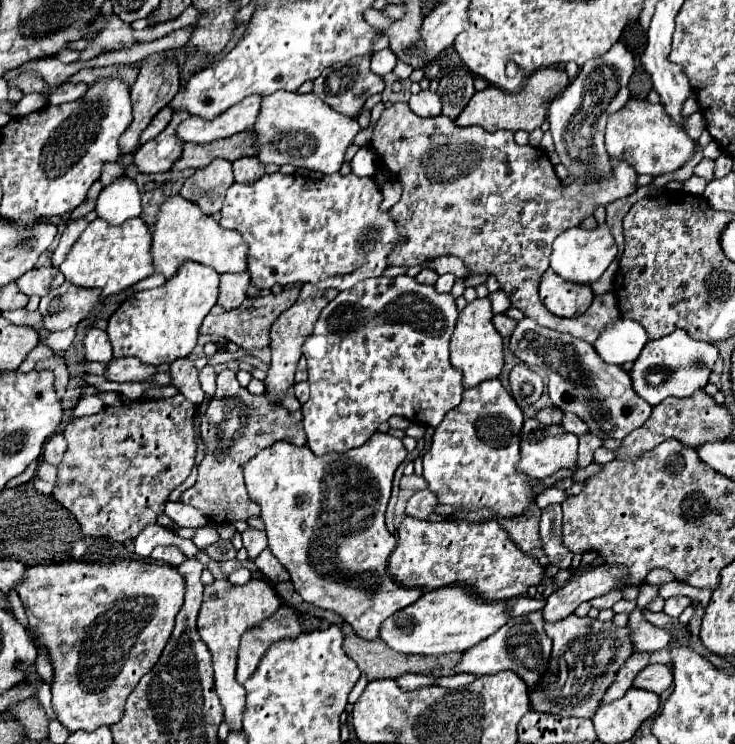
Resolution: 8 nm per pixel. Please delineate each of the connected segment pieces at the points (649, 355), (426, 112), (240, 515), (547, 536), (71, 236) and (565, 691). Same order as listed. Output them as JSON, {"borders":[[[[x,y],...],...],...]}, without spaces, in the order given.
{"borders":[[[[675,330],[657,340],[649,340],[629,372],[633,390],[651,406],[661,404],[667,396],[691,396],[695,390],[705,388],[717,356],[717,346],[709,342],[697,342],[683,330]]],[[[421,90],[419,94],[411,96],[409,106],[417,116],[423,116],[423,118],[441,114],[441,100],[437,92],[431,92],[431,90]]],[[[223,370],[217,376],[217,394],[201,420],[201,436],[207,444],[207,456],[199,464],[197,482],[183,492],[181,502],[199,508],[217,524],[259,516],[259,504],[247,496],[243,482],[243,466],[247,460],[279,440],[287,440],[295,446],[307,444],[301,410],[289,412],[281,404],[269,402],[265,396],[253,396],[247,388],[239,386],[233,370]]],[[[551,504],[543,510],[541,516],[541,538],[543,550],[549,556],[551,564],[559,568],[569,568],[573,554],[561,542],[561,504]]],[[[77,218],[77,220],[69,220],[67,222],[67,228],[63,230],[61,242],[59,242],[59,246],[57,246],[55,254],[53,254],[53,266],[59,266],[65,260],[67,252],[71,250],[71,246],[75,244],[75,240],[81,236],[81,232],[87,228],[87,224],[89,222],[85,218]]],[[[571,614],[561,622],[545,622],[545,632],[553,640],[553,652],[539,684],[531,690],[529,700],[535,712],[593,718],[603,692],[615,680],[615,672],[623,660],[633,654],[631,628],[617,628],[613,622],[599,622],[593,618],[579,618]]]]}

